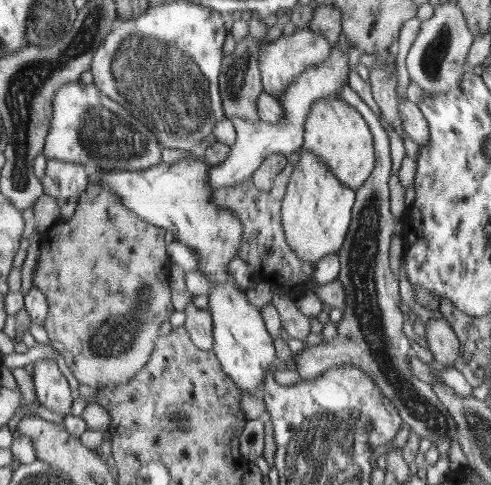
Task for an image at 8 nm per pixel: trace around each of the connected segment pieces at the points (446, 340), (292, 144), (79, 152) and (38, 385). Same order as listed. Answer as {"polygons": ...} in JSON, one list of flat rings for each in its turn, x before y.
{"polygons":[[[444,318,431,319,425,328,427,343,434,359,448,368,454,367,454,361,460,355,460,343,450,323]],[[336,42,330,46,330,54,324,61,320,61,316,65,308,67,304,73,300,73,300,76,296,77,296,81,292,81,292,85,288,89,284,89,284,93,277,101,283,111,283,120,277,124,269,124,264,121,250,122,238,116,229,118,236,129,236,142,231,147,228,158,216,166,211,166,208,170,208,180,206,181,212,192,220,188,232,188,236,183,240,184,251,177,272,153,288,157,301,148,305,130,304,120,309,116,312,104,316,99,335,94,344,84,348,84,350,74,348,58,348,54,342,52,339,42]],[[80,80,65,84,56,90,51,105,50,131,46,135,43,148,43,154,47,160,79,162,89,170,104,168,104,170,118,170,122,173,140,171,158,165,162,160,163,144,156,138,155,132,146,127,145,121,134,118,124,106,113,101,96,84,85,85]],[[56,361,34,362,33,381,37,399,42,406,64,417,70,414,75,389,68,385]]]}

